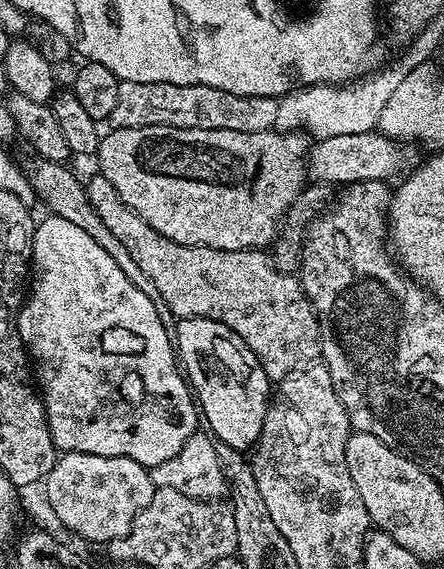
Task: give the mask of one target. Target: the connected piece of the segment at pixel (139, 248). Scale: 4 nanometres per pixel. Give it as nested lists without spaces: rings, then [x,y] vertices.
[[[94,173],[94,176],[84,183],[88,201],[92,201],[92,209],[100,213],[100,221],[112,229],[112,234],[128,249],[132,261],[140,265],[140,270],[156,285],[156,293],[168,301],[168,309],[178,319],[184,318],[211,318],[212,321],[222,322],[232,329],[256,353],[264,373],[271,381],[281,381],[287,379],[289,375],[294,375],[302,368],[313,364],[322,354],[322,334],[318,324],[318,314],[306,298],[302,284],[298,282],[294,275],[289,275],[283,271],[277,271],[274,268],[271,256],[263,253],[261,250],[253,251],[225,251],[224,249],[208,249],[207,247],[197,247],[196,245],[180,245],[164,233],[156,233],[144,217],[140,217],[116,193],[116,185],[108,181],[100,173]]]

